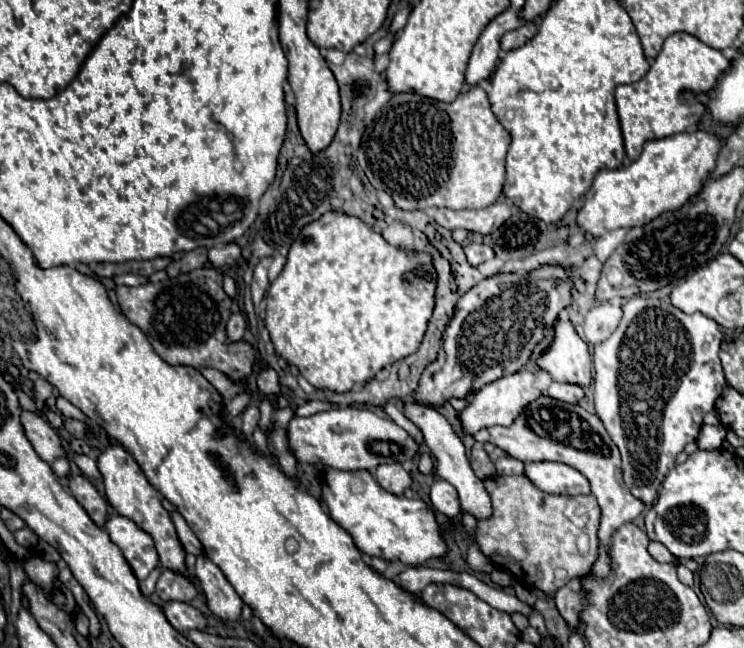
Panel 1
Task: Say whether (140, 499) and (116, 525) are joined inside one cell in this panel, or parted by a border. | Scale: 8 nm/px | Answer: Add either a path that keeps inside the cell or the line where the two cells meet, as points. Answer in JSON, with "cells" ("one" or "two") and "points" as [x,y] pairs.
{"cells":"two","points":[[117,514],[131,519],[140,529],[143,529],[152,536],[160,558],[160,564]]}

